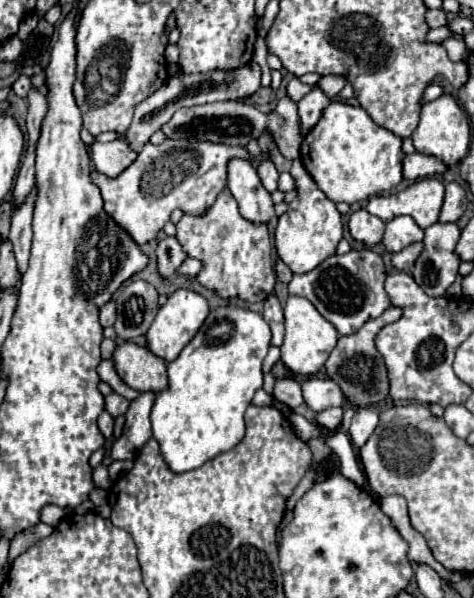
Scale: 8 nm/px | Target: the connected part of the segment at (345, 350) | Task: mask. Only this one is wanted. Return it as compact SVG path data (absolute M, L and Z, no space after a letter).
M400 307L386 309L380 317L370 319L368 323L364 323L358 333L348 335L348 337L340 337L338 339L338 347L334 347L334 351L330 353L330 357L326 361L326 373L328 373L328 377L332 381L336 381L342 387L342 391L348 397L348 403L350 403L348 407L344 407L344 421L340 425L342 431L348 431L350 419L352 419L352 415L354 415L354 411L358 407L366 407L366 405L378 403L378 401L382 401L386 397L386 393L388 393L388 375L386 375L386 367L384 367L382 355L374 347L374 337L384 325L398 321L400 317L402 317L402 309Z

